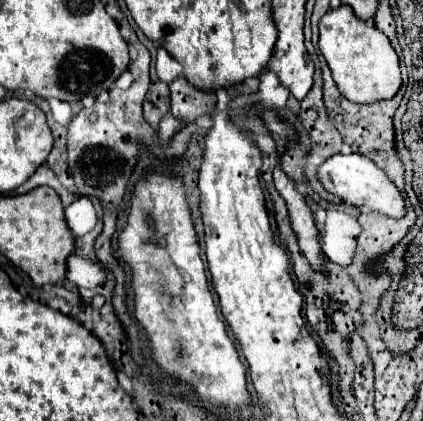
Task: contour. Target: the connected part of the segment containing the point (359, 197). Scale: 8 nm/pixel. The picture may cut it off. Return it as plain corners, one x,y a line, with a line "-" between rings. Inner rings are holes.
359,153
329,157
319,169
319,179
327,191
341,197
347,205
355,205
355,207
367,209
367,211
379,211
379,213
395,217
395,219
405,217
407,209
405,209
405,197
401,195
401,191
381,169
377,169
377,165
373,161
369,161
367,157
363,157

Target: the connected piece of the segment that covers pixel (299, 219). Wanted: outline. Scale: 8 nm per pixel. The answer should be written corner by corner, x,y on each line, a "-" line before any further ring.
283,169
273,171
273,181
275,181
277,193
283,197
285,207
289,211
289,221
297,235
301,253
307,257
307,261
311,263
311,267
315,271
327,275
325,257
323,257
323,249
319,243
319,231
315,227
315,219
313,219
313,213
311,213
305,197
297,191
295,183
285,175

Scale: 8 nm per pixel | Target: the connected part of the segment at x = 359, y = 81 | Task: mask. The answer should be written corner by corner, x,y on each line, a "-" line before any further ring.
341,5
321,19
319,35
319,49
345,99
353,103
377,103
395,97
401,87
399,55
385,33
381,33
371,21
361,21
349,5

